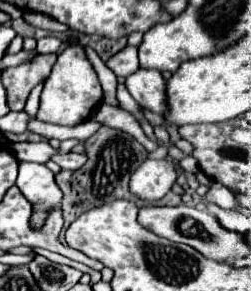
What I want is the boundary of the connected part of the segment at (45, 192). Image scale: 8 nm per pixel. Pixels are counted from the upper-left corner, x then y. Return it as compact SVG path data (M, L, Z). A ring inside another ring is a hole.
M20 162L16 186L32 204L32 210L34 210L30 218L32 230L40 230L48 214L60 208L60 200L62 200L60 188L54 182L54 174L44 164Z

